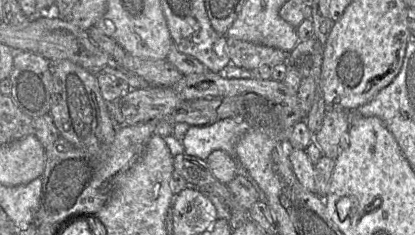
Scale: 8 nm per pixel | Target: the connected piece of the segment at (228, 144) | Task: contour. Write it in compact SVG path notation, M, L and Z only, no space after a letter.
M239 117L219 120L211 125L190 125L182 144L185 154L206 160L214 150L227 152L235 161L237 175L254 180L238 160L236 145L250 127Z

